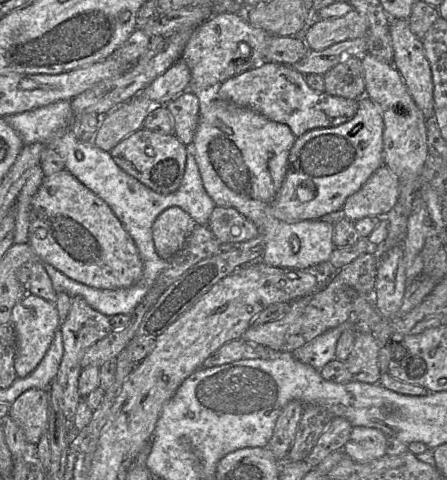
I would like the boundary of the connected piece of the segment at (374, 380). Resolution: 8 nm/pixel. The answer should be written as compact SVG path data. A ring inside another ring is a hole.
M359 332L353 348L345 360L352 380L367 384L378 384L380 370L378 353L380 344L370 332Z

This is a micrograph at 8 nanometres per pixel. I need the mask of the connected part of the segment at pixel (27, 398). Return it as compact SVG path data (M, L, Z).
M31 388L10 404L9 415L23 430L27 441L37 444L48 426L47 390Z

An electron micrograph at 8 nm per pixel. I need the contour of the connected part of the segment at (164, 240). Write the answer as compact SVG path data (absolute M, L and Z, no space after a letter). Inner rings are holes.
M180 207L164 210L152 226L154 247L158 255L164 260L170 260L183 248L195 225L195 221Z

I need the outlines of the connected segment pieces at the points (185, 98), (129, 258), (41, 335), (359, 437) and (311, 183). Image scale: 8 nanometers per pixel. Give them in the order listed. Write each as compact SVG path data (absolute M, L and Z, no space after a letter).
M190 89L166 103L174 120L174 134L186 146L193 143L200 117L200 101Z
M66 169L44 177L33 196L28 243L41 262L93 288L127 288L143 275L144 264L138 249L109 205Z
M31 293L21 298L12 309L10 323L16 334L15 371L17 377L26 377L40 363L51 345L60 320L55 304Z
M352 427L343 451L357 463L371 462L386 455L386 435L374 428Z
M365 95L358 99L358 110L351 120L335 127L312 129L296 137L284 181L270 206L272 216L295 223L319 220L342 209L346 199L384 164L383 131L381 110Z

